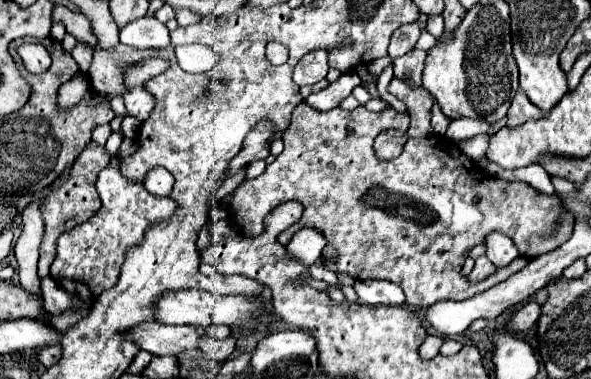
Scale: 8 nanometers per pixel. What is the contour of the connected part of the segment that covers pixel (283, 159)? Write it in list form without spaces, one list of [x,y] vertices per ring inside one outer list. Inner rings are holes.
[[[300,102],[292,110],[290,126],[282,136],[284,150],[276,156],[272,164],[260,174],[256,180],[244,180],[234,192],[234,206],[230,204],[234,226],[244,236],[258,236],[264,226],[264,216],[278,206],[280,202],[300,200],[304,204],[304,216],[300,222],[290,226],[288,230],[278,234],[278,242],[286,244],[300,228],[318,230],[328,244],[336,250],[334,260],[324,260],[324,266],[336,274],[348,274],[354,280],[380,278],[398,284],[410,306],[430,306],[438,300],[464,300],[484,290],[508,280],[512,274],[522,270],[530,260],[544,252],[562,246],[564,240],[572,236],[574,220],[564,210],[558,196],[546,196],[526,182],[504,182],[498,178],[486,178],[484,172],[464,156],[458,146],[446,136],[428,136],[428,138],[408,138],[404,144],[404,152],[396,160],[378,160],[372,150],[372,142],[378,132],[394,128],[408,130],[410,118],[406,114],[396,112],[394,108],[384,110],[382,114],[368,112],[364,106],[348,112],[342,108],[334,108],[330,112],[312,110],[306,102]],[[492,232],[502,232],[512,238],[520,254],[508,268],[496,270],[492,276],[476,283],[468,284],[468,280],[460,274],[460,268],[466,260],[470,248],[484,244],[486,236]]]

